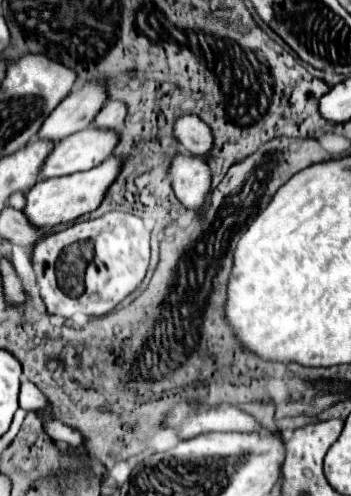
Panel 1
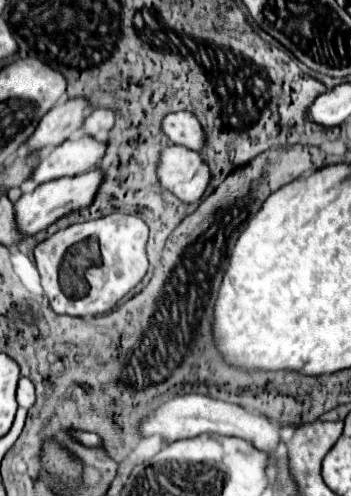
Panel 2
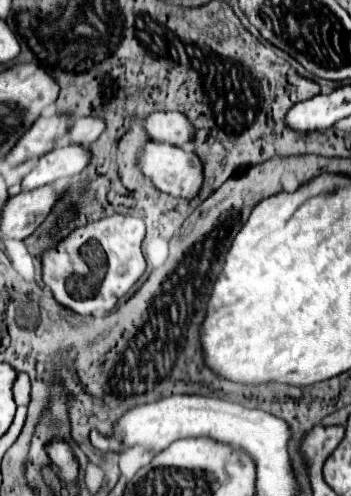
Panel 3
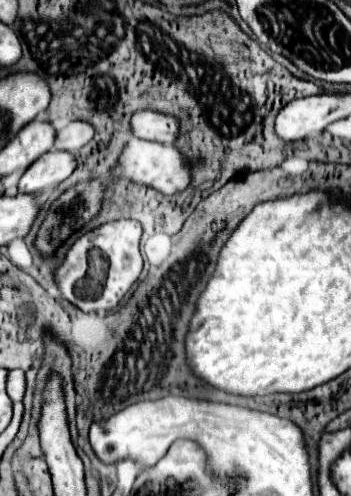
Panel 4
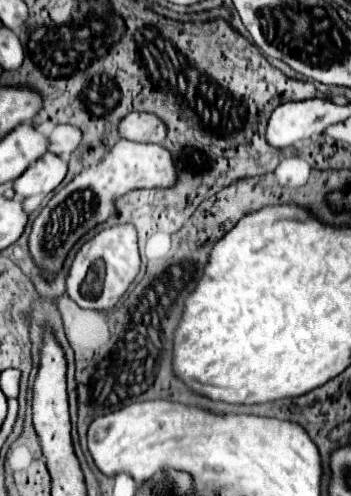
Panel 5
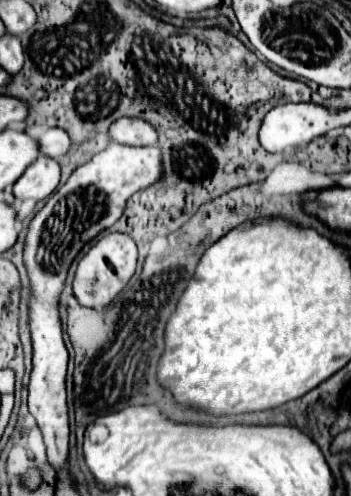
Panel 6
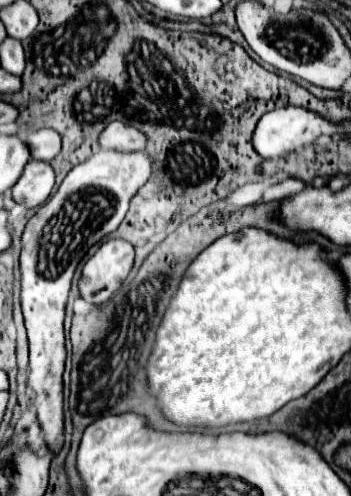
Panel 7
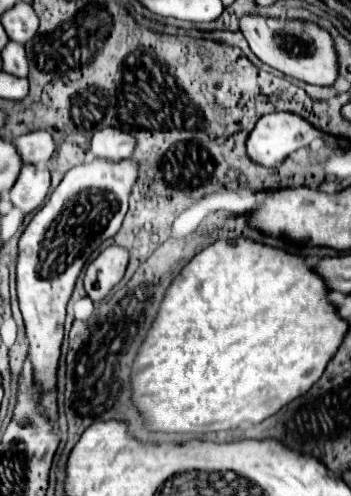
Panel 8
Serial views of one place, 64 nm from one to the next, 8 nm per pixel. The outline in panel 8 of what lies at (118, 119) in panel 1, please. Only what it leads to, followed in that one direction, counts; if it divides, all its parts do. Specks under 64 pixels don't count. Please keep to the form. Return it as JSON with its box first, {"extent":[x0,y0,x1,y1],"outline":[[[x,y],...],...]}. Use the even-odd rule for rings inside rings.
{"extent":[12,132,54,164],"outline":[[[30,132],[18,138],[12,138],[12,144],[16,144],[16,150],[20,152],[22,164],[44,164],[54,152],[54,140],[48,132]]]}

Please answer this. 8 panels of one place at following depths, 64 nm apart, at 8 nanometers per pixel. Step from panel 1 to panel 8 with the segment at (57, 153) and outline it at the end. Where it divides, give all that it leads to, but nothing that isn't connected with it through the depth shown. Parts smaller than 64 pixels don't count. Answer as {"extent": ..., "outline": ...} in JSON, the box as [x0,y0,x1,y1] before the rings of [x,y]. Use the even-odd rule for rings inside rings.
{"extent":[10,164,50,214],"outline":[[[26,164],[22,166],[16,184],[10,188],[10,202],[24,214],[30,214],[46,198],[48,186],[50,186],[50,172],[46,168]]]}

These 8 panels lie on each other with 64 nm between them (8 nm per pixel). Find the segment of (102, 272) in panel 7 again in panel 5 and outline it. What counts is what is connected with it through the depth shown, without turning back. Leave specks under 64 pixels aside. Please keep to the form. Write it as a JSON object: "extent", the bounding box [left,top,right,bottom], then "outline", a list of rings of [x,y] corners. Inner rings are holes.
{"extent":[66,224,140,310],"outline":[[[120,224],[120,226],[112,226],[104,232],[100,232],[98,236],[94,236],[90,242],[86,242],[80,252],[76,254],[74,262],[72,262],[72,268],[70,268],[70,274],[66,278],[66,290],[68,290],[68,296],[82,308],[92,308],[92,310],[108,310],[112,308],[120,296],[126,292],[126,288],[130,286],[130,282],[136,278],[140,270],[140,254],[138,254],[138,244],[136,244],[136,230],[132,224]],[[96,260],[102,260],[104,266],[106,266],[106,272],[104,272],[104,282],[100,286],[100,292],[96,296],[86,296],[82,294],[82,284],[92,268],[92,264]]]}

